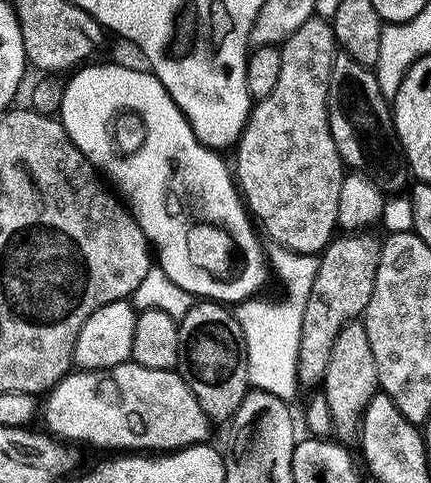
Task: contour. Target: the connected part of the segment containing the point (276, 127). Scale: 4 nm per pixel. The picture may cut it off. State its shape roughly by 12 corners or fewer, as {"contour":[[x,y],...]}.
{"contour":[[334,26],[283,44],[234,152],[276,248],[322,256],[345,168],[329,125]]}

